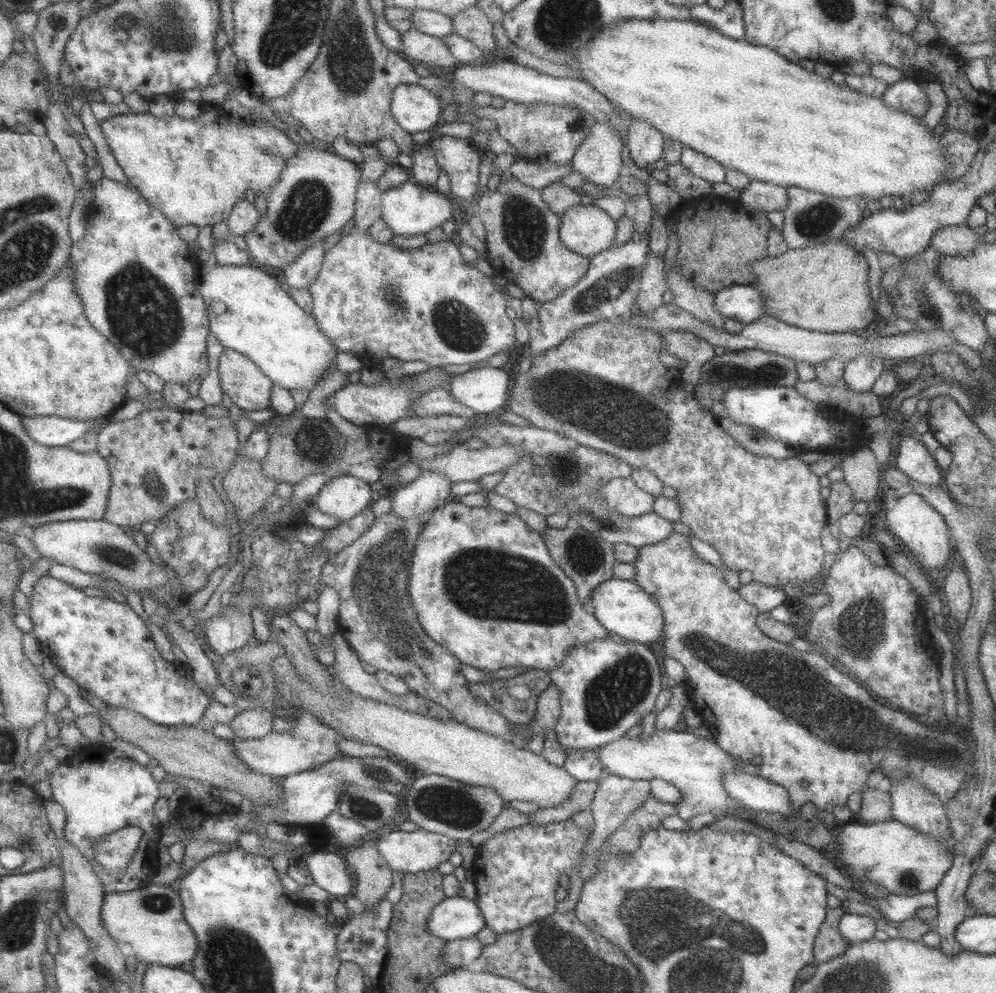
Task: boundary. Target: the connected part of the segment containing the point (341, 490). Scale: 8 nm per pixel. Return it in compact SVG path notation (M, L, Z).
M341 475L333 479L322 488L322 491L317 496L318 510L332 515L340 523L356 517L362 510L368 509L373 502L371 483L351 475Z

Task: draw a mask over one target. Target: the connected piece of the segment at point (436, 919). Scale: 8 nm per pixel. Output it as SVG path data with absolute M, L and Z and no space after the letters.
M459 894L448 897L433 909L428 932L448 942L476 937L487 926L478 902Z

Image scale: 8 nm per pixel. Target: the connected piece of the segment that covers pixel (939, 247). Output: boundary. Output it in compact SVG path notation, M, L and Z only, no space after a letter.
M953 225L937 229L930 238L930 246L943 255L963 256L978 246L979 236L967 225Z

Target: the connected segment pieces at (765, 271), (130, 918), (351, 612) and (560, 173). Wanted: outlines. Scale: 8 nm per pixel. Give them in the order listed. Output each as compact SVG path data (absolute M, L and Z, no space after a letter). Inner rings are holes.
M842 239L799 249L788 248L776 257L766 256L764 259L751 261L749 267L754 275L751 286L759 290L759 295L763 299L763 316L807 331L821 333L854 333L857 330L864 330L876 316L867 287L867 261L862 253L848 246Z
M151 884L131 892L107 894L102 908L104 927L112 937L135 955L136 960L179 967L196 957L199 938L185 918L181 894L167 885Z
M392 511L381 515L359 540L347 546L336 555L335 560L324 566L323 583L334 586L341 595L340 630L344 634L349 634L349 630L355 632L355 608L361 606L373 634L379 640L387 642L393 650L400 652L389 654L387 664L395 664L395 670L391 672L403 679L411 691L423 696L431 694L433 686L435 696L424 697L448 708L455 720L485 733L509 737L512 722L485 700L477 700L469 688L469 681L461 673L461 659L428 635L416 607L413 606L408 589L412 561L429 515L430 513L422 514L411 520L398 518ZM417 672L425 672L427 680L417 680Z
M516 160L507 171L507 174L514 176L517 180L533 188L545 188L573 172L574 164L570 162L565 165L558 165L549 161L543 163L530 162L529 160Z

